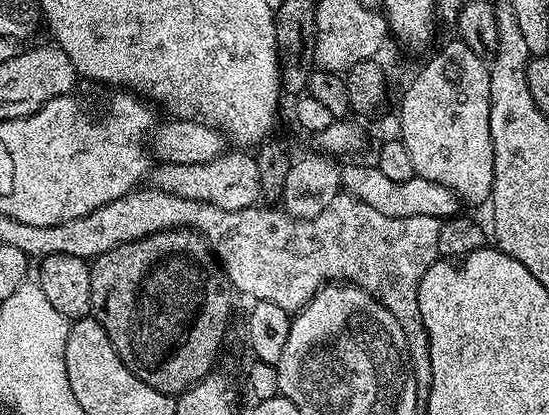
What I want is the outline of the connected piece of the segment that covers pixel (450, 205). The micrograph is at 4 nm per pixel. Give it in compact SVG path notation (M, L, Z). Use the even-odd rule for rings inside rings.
M377 165L343 166L341 190L354 199L364 201L364 205L372 205L372 209L376 209L376 213L384 213L384 217L432 217L445 221L459 214L460 200L456 193L452 193L452 189L436 185L436 181L417 177L408 181L388 181Z

